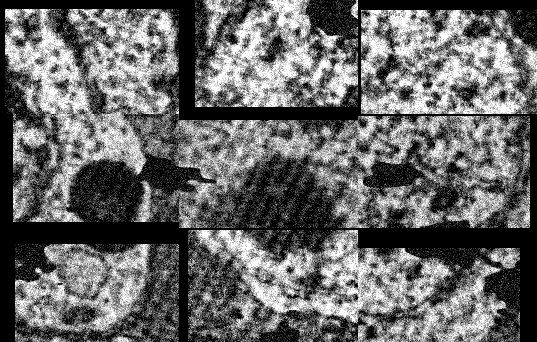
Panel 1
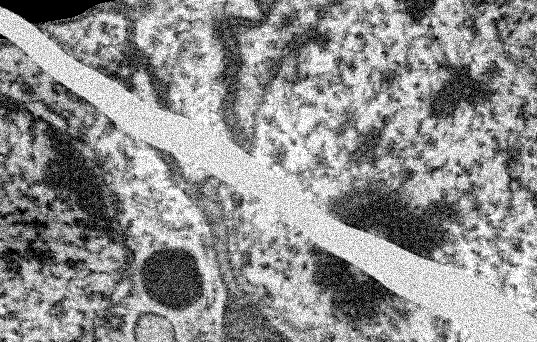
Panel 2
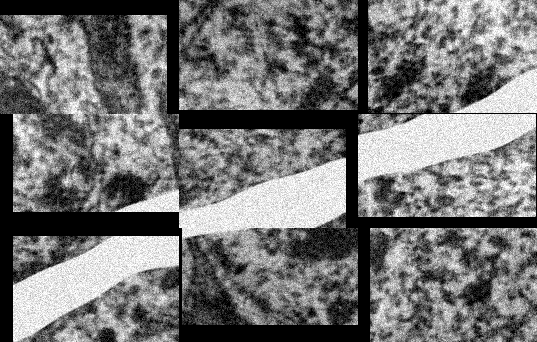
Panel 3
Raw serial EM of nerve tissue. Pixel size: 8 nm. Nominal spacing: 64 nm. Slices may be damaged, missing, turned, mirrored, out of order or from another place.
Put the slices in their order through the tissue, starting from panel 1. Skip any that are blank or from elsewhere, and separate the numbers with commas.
1, 2, 3

